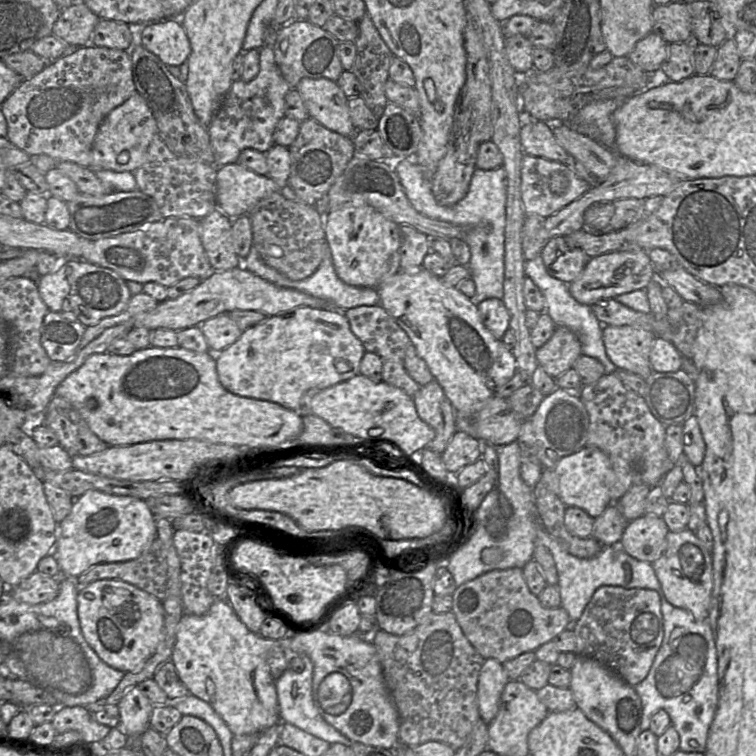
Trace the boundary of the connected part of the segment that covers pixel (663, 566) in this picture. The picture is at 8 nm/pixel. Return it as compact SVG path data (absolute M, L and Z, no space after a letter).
M687 528L669 531L667 546L652 567L666 600L674 607L689 611L696 620L707 620L713 588L712 555L695 533Z

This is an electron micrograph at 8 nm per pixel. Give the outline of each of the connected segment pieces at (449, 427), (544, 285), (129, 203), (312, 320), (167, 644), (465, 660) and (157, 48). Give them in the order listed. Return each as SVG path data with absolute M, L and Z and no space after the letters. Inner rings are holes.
M436 380L421 386L413 396L421 420L435 431L435 438L428 448L442 454L457 431L456 412Z
M541 256L525 261L525 276L529 277L539 288L546 301L545 312L552 318L556 327L563 326L570 329L581 344L582 355L597 359L605 369L605 374L615 373L618 368L606 354L603 342L603 325L596 318L588 305L577 302L569 292L569 284L552 277L546 270Z
M138 188L132 191L112 191L106 195L79 192L66 204L70 214L68 229L88 240L108 238L134 231L164 218L155 200Z
M297 307L269 316L247 328L232 345L215 355L219 381L229 392L242 397L274 402L303 414L307 412L304 411L304 405L310 394L358 375L365 352L361 341L351 331L349 322L341 310Z
M156 518L156 537L141 556L125 562L97 564L78 576L78 582L82 584L82 588L94 581L102 579L118 579L132 584L160 600L164 612L164 627L161 634L161 641L154 654L144 663L139 671L125 673L114 691L97 702L97 707L103 707L106 704L117 705L126 692L137 686L140 682L153 678L156 670L163 663L171 660L176 641L177 627L184 615L180 581L181 563L173 543L173 533L174 529L171 520Z
M432 611L413 631L401 636L379 630L373 644L399 715L399 743L417 746L439 741L455 751L461 748L480 718L477 686L485 659L465 637L454 613Z
M179 18L147 23L143 25L141 36L145 49L158 56L166 66L180 66L191 53L188 36Z

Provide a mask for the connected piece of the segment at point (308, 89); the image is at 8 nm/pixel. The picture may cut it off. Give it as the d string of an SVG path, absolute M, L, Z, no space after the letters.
M302 78L294 88L300 94L308 111L309 118L314 119L327 129L346 137L353 137L356 130L352 124L348 99L335 81L326 78Z

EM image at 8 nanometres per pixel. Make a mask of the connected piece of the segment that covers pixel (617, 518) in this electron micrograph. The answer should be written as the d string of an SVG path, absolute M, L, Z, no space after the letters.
M612 503L595 518L592 537L603 546L619 546L627 523L616 503Z

